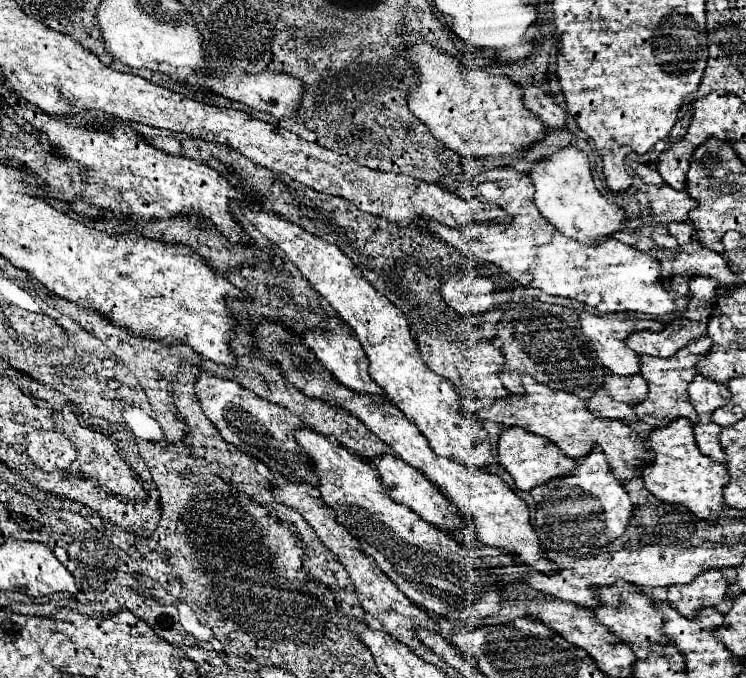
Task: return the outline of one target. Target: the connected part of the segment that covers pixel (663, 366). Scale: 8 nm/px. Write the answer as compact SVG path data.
M707 335L689 341L689 345L685 345L683 349L679 349L675 355L671 357L649 357L649 355L641 355L639 367L641 367L641 375L649 385L649 391L645 395L645 399L641 403L633 405L633 411L637 415L639 421L645 421L651 427L665 427L671 419L675 417L687 417L687 419L697 419L697 413L693 411L693 405L689 403L689 395L687 395L687 383L689 379L693 379L693 375L697 375L695 371L695 361L697 355L705 355L705 351L711 347L711 339Z

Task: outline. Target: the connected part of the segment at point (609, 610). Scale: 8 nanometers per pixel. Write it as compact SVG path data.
M621 579L611 586L597 588L596 592L599 594L601 603L597 607L593 607L595 621L601 623L603 627L607 627L625 645L629 645L639 659L647 657L649 643L667 645L665 639L661 639L661 615L657 615L657 611L653 611L649 598L635 585Z

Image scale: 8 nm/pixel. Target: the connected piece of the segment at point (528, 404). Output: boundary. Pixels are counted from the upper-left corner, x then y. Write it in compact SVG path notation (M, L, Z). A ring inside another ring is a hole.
M521 375L521 379L523 379L523 389L525 389L523 395L501 397L501 399L493 401L489 407L479 409L475 413L475 417L483 419L483 421L495 421L503 427L509 427L509 425L525 427L525 429L533 431L535 435L551 439L569 457L581 457L597 443L603 449L607 463L619 481L639 475L637 467L641 465L641 461L649 459L649 453L645 451L645 441L639 433L629 429L623 421L603 419L603 417L593 415L585 407L583 399L579 399L573 393L549 389L547 385L535 381L531 375Z

